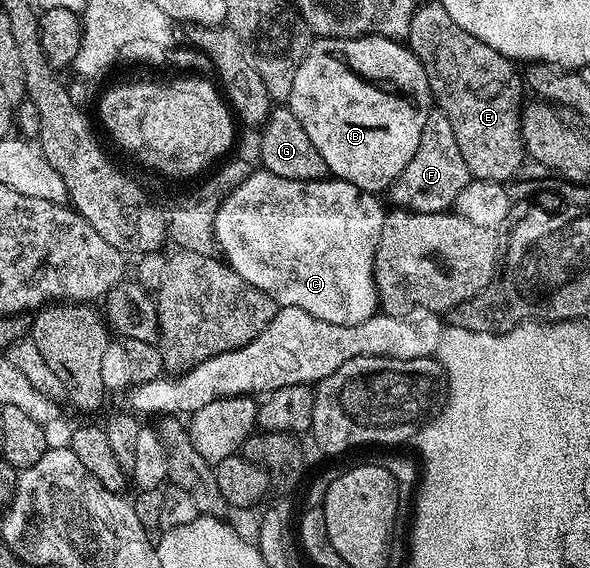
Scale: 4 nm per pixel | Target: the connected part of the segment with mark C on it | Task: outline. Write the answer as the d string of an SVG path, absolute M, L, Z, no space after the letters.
M254 170L241 184L228 193L216 206L217 213L211 216L213 221L213 240L226 264L243 278L243 282L251 282L259 290L263 290L278 305L286 308L307 310L315 318L325 320L328 324L344 326L344 324L361 324L373 316L377 308L377 284L373 281L373 263L379 260L381 231L385 225L386 209L381 209L379 201L373 197L372 191L355 186L346 180L326 178L323 180L292 180L276 176L264 170Z

